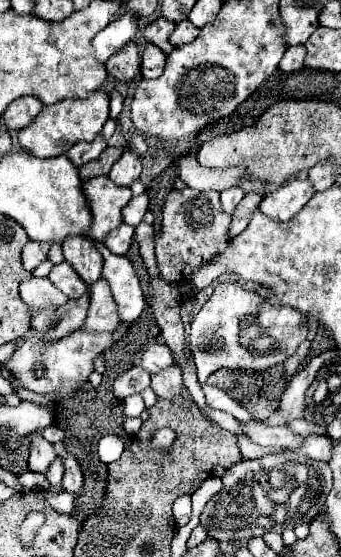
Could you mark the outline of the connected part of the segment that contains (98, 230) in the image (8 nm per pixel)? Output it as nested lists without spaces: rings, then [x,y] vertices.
[[[94,177],[84,183],[84,195],[92,213],[92,223],[86,233],[90,239],[102,241],[110,229],[116,229],[122,223],[120,211],[128,205],[132,193],[128,187],[112,185],[108,177]]]

